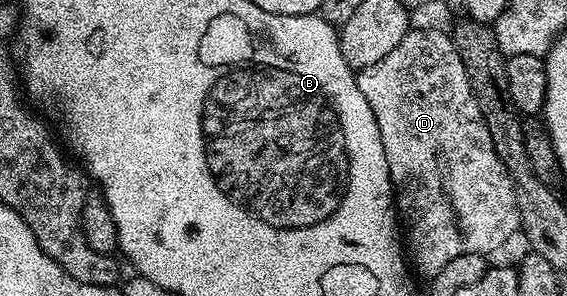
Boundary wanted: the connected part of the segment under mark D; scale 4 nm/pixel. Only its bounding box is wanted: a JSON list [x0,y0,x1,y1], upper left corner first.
[356,29,520,280]

